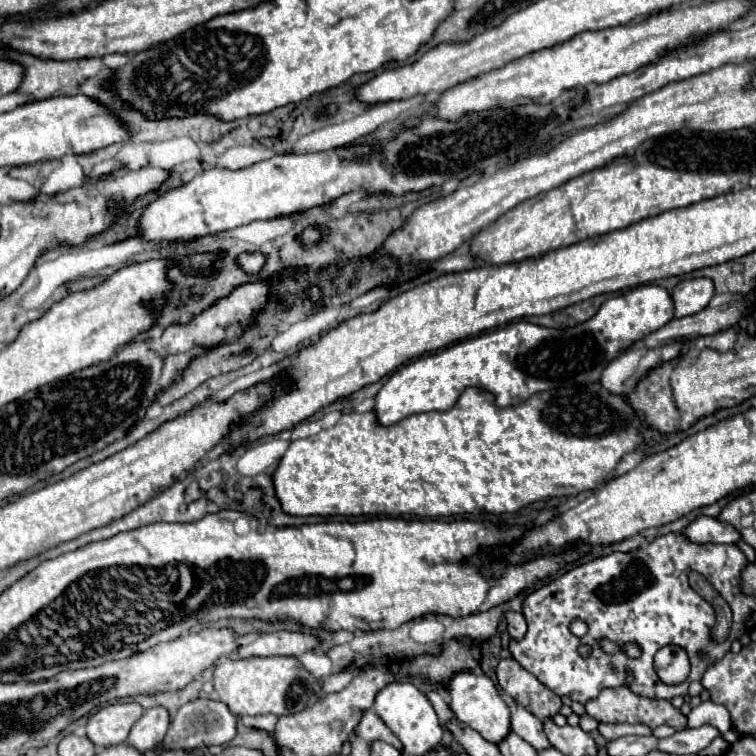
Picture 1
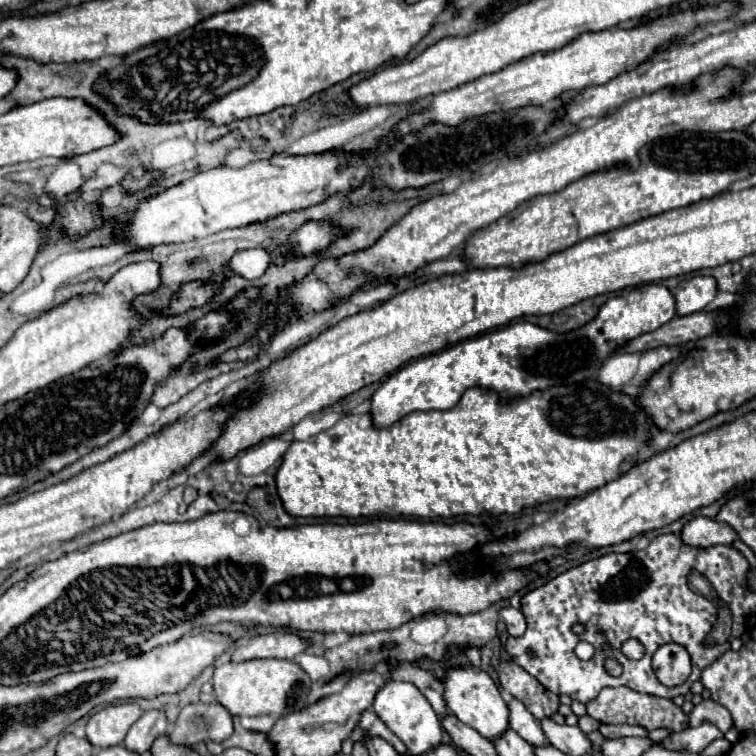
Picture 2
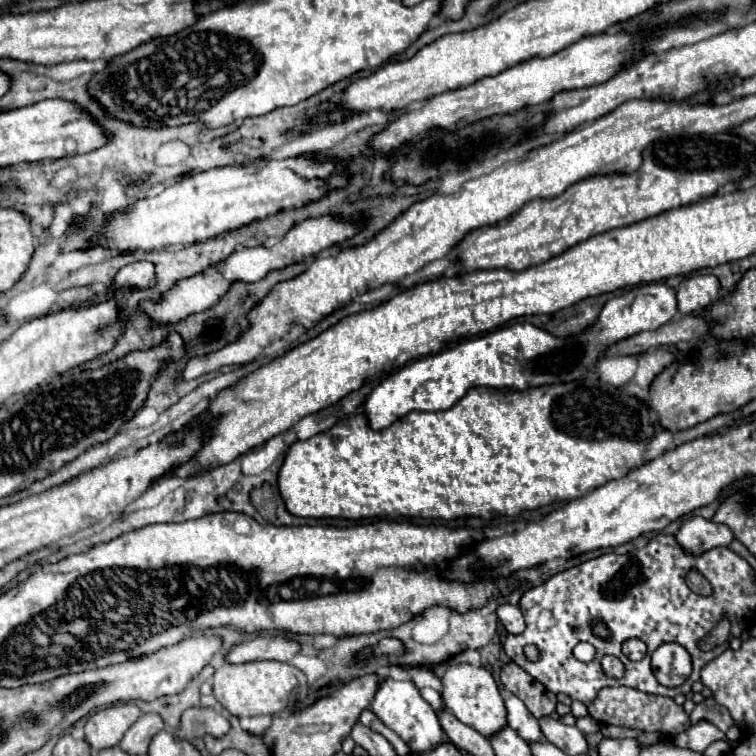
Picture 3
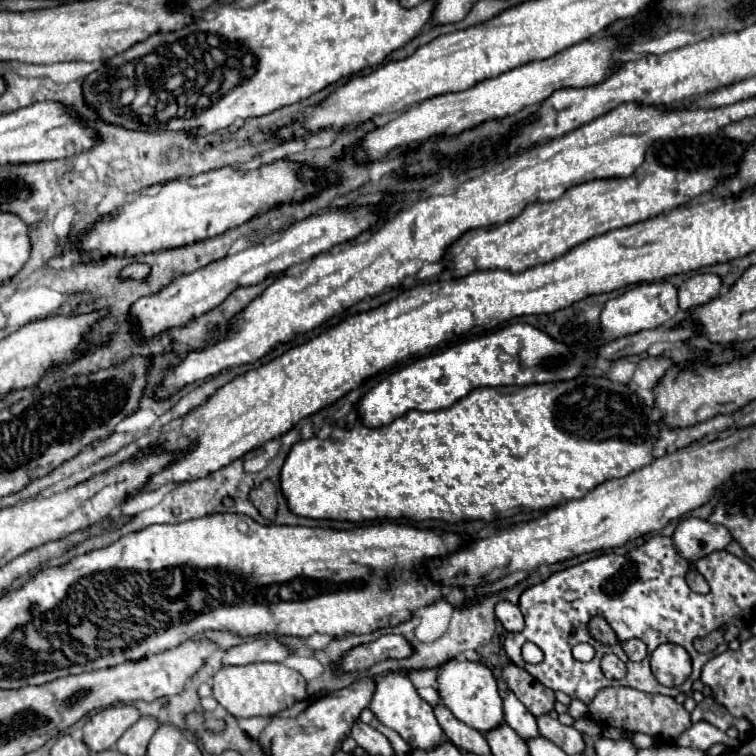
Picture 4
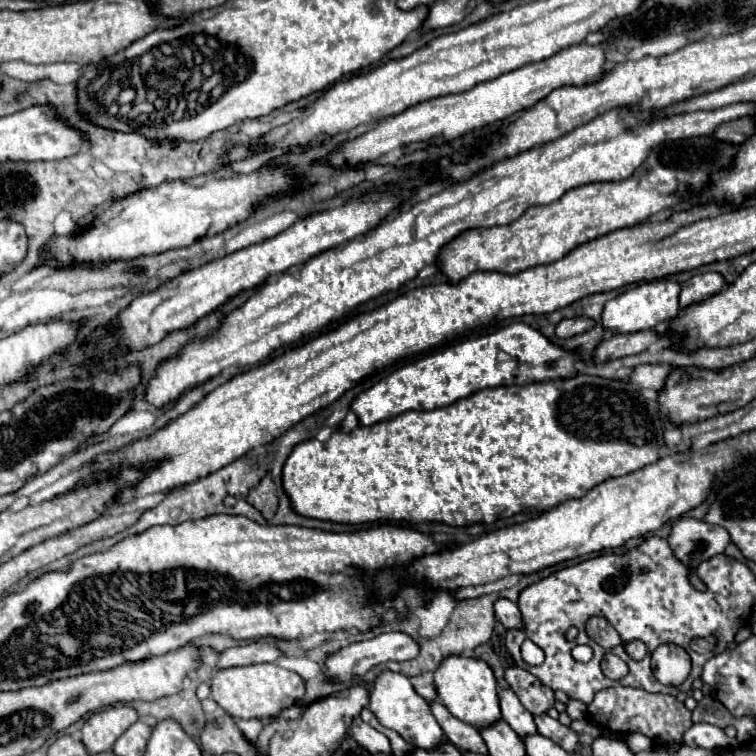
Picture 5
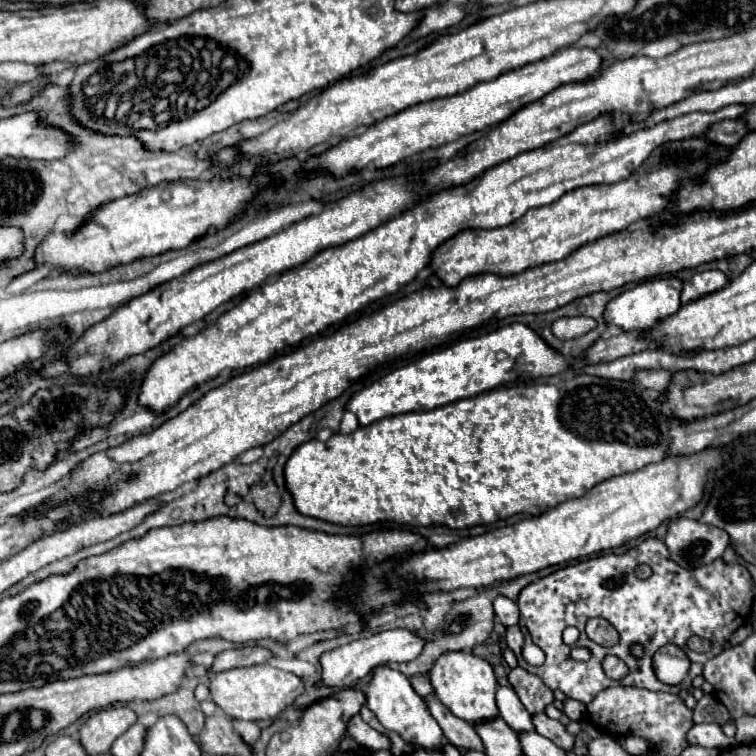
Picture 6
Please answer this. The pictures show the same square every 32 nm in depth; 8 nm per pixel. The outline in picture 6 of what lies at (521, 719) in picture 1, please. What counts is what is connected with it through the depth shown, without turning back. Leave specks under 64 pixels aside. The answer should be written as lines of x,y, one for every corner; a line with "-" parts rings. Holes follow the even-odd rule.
500,686
496,690
496,704
498,704
498,714
514,732
534,730
530,712
522,706
520,698
510,686

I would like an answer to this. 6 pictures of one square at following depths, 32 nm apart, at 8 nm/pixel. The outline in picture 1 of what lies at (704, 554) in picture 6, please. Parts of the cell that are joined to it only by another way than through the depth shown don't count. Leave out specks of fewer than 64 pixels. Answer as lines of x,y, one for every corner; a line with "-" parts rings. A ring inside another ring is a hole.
698,516
684,528
684,536
694,544
734,544
740,540
740,534
732,524
720,522
716,518

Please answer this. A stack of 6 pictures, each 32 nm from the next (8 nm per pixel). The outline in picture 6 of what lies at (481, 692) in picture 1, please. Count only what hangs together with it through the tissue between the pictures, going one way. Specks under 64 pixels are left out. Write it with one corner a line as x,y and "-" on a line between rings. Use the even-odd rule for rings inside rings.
444,652
434,666
428,672
432,688
436,698
450,708
450,712
470,724
476,722
484,722
484,720
492,720
494,716
498,716
498,706
496,706
496,678
492,672
492,666
470,654
470,652

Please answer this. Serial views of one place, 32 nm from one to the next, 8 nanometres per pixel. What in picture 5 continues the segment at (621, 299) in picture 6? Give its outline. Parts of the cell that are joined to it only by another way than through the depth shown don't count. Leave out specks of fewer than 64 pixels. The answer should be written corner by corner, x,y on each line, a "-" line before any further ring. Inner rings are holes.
652,280
652,282
642,282
620,296
612,298
604,312
602,312
602,322
604,328
616,328
618,332
640,332
640,330
650,330
658,324
664,324
672,320
680,312
678,304
678,294
680,294
680,284
674,280

